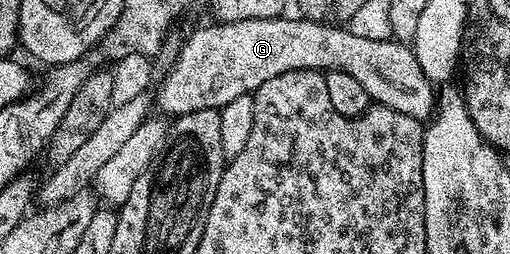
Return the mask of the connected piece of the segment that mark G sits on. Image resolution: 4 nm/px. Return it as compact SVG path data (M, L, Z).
M239 20L238 22L211 22L205 28L196 28L188 36L188 41L180 48L168 77L160 84L160 93L155 93L154 100L168 118L182 114L190 114L194 110L207 108L222 109L226 102L234 102L239 96L251 96L270 78L278 78L278 74L286 74L290 70L332 69L350 74L358 80L362 90L377 104L385 104L388 108L398 110L402 114L410 114L421 122L427 121L434 112L434 84L427 80L424 71L418 66L415 51L407 43L390 40L371 40L358 38L358 34L350 34L347 27L333 26L319 20Z

